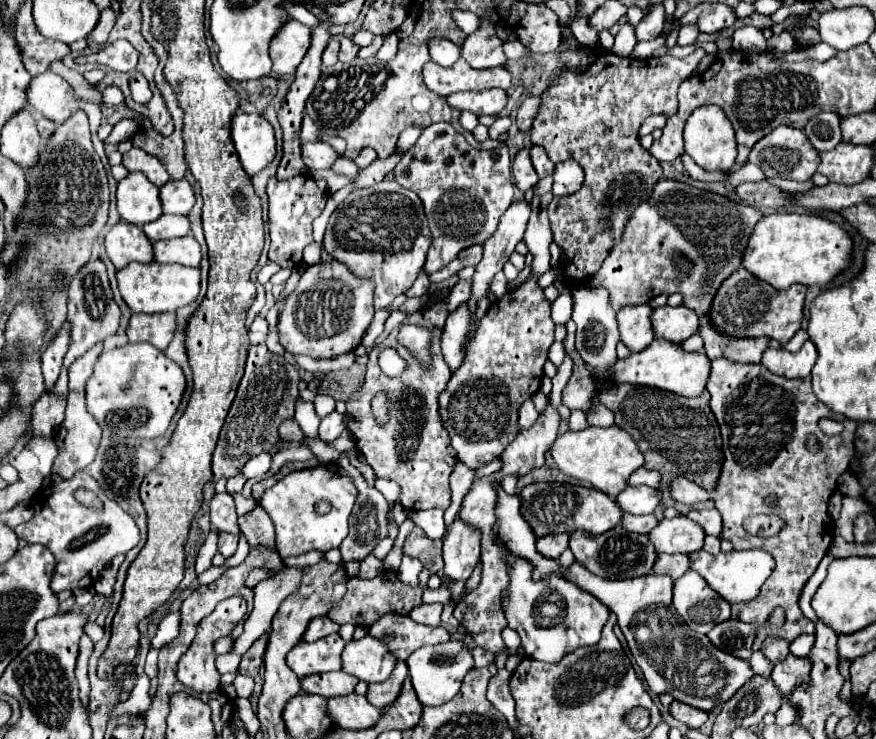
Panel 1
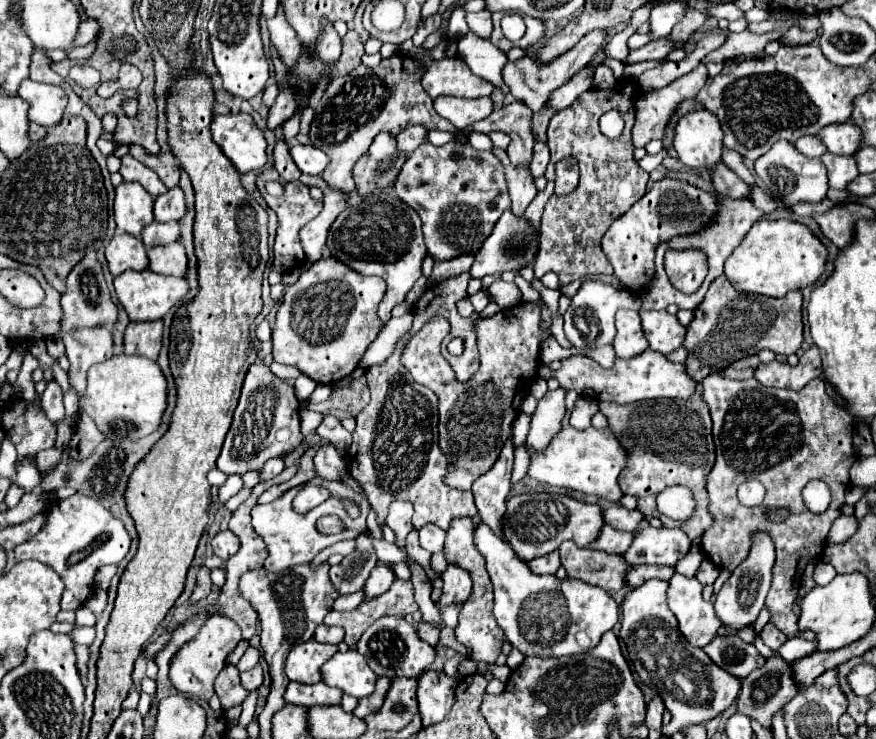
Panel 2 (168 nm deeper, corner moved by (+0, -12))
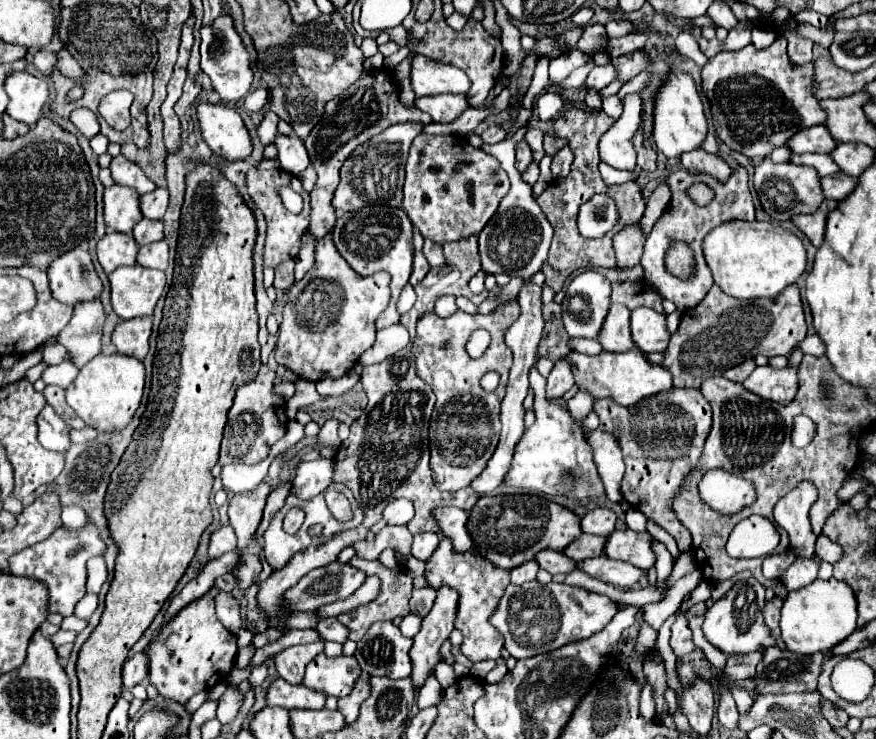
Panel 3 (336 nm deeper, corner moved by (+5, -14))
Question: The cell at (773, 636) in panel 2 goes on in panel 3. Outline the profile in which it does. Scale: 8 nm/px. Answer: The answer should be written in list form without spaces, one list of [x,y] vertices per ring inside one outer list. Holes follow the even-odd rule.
[[[773,598],[765,604],[763,608],[763,618],[765,618],[765,626],[771,630],[771,636],[773,638],[779,638],[781,630],[779,630],[779,610],[781,610],[781,600],[779,598]]]

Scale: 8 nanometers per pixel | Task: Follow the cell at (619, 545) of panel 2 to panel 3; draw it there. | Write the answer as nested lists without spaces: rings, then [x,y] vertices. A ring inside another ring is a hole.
[[[581,534],[575,542],[571,542],[563,552],[581,562],[581,560],[587,560],[587,558],[597,558],[597,556],[603,556],[605,554],[605,542],[607,538],[603,536],[595,536],[595,534]]]

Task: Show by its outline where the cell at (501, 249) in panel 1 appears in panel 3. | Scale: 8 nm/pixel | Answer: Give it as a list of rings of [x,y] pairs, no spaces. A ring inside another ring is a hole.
[[[521,140],[521,144],[517,146],[517,162],[515,162],[515,166],[517,166],[517,170],[519,170],[519,174],[523,174],[525,170],[527,170],[527,166],[531,164],[531,150],[527,148],[527,144]]]

